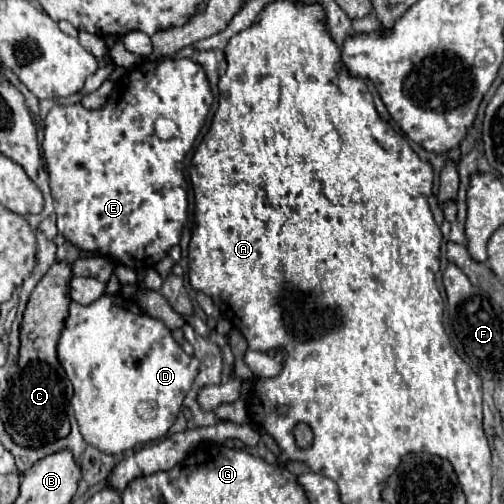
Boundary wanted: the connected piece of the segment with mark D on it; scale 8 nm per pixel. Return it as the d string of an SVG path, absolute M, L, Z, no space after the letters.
M104 295L86 307L70 303L70 313L58 341L58 361L74 385L72 407L84 441L112 455L164 437L174 425L200 369L200 361L182 351L162 321L146 315L134 299L126 299L124 295Z

